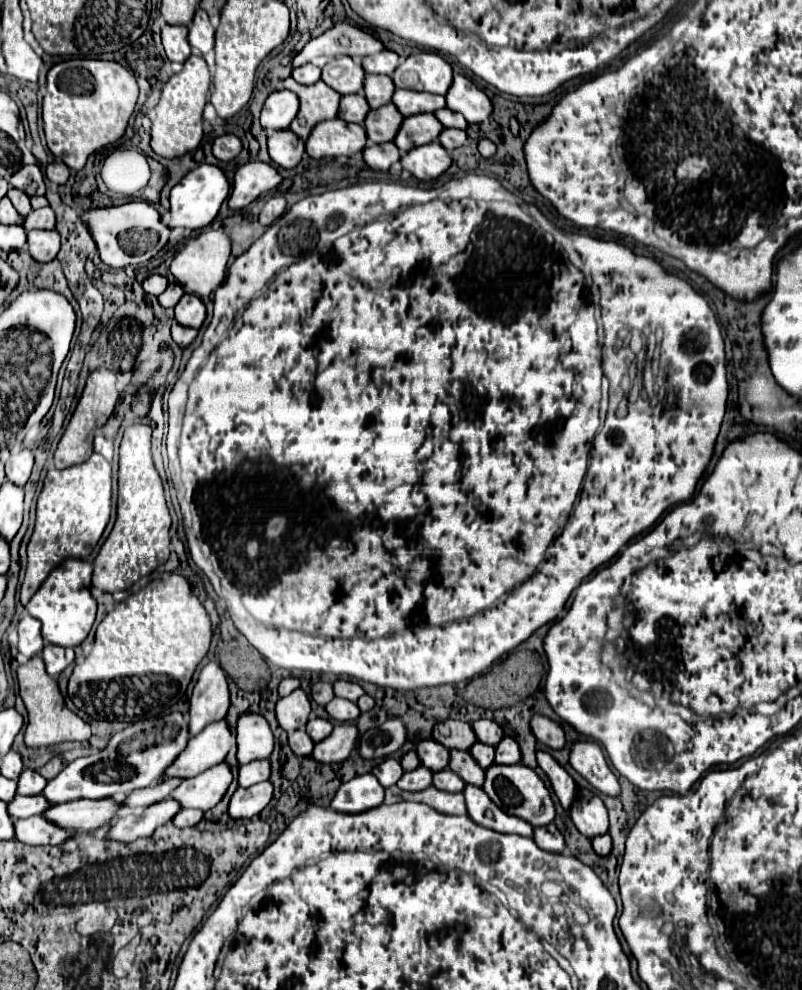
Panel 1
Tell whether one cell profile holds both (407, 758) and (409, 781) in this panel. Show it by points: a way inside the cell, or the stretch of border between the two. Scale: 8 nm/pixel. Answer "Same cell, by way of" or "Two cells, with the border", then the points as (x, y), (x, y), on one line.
Two cells, with the border (405, 772), (413, 771), (414, 769), (417, 769), (421, 764)

